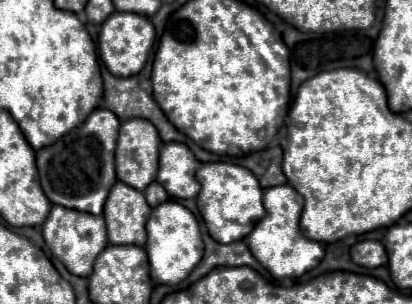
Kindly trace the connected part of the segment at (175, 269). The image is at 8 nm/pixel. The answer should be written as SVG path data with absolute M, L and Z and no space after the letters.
M165 201L165 203L161 203L161 207L155 207L155 209L151 211L149 219L147 219L147 245L145 245L145 251L147 251L147 257L149 257L149 277L153 279L153 283L155 283L155 279L157 279L157 283L161 283L161 285L177 285L177 283L181 283L181 281L197 267L197 263L199 263L201 257L203 257L203 239L201 239L201 231L199 231L199 223L197 223L195 215L193 215L189 209L185 209L181 203L177 203L177 201Z

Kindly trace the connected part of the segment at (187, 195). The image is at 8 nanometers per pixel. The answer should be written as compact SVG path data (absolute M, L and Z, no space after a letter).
M167 143L161 147L157 181L175 199L193 199L199 193L199 183L195 179L199 161L183 143Z

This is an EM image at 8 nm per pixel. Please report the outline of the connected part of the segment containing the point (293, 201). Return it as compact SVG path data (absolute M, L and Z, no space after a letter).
M291 185L269 187L263 193L263 205L267 215L255 225L255 229L247 235L247 247L253 257L275 277L275 279L295 279L317 267L325 255L325 247L321 243L313 243L305 239L299 231L299 215L303 209L303 199L293 191Z

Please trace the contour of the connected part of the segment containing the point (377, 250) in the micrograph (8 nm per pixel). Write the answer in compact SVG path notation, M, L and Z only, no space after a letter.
M359 241L351 247L351 261L373 269L373 267L387 265L387 255L379 241Z

